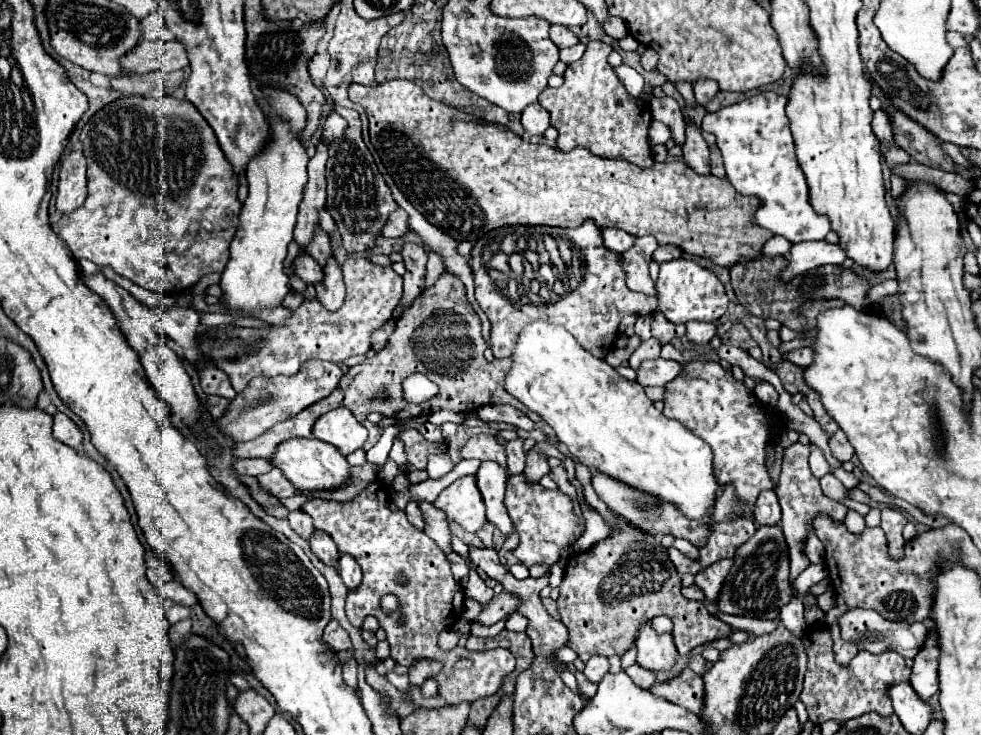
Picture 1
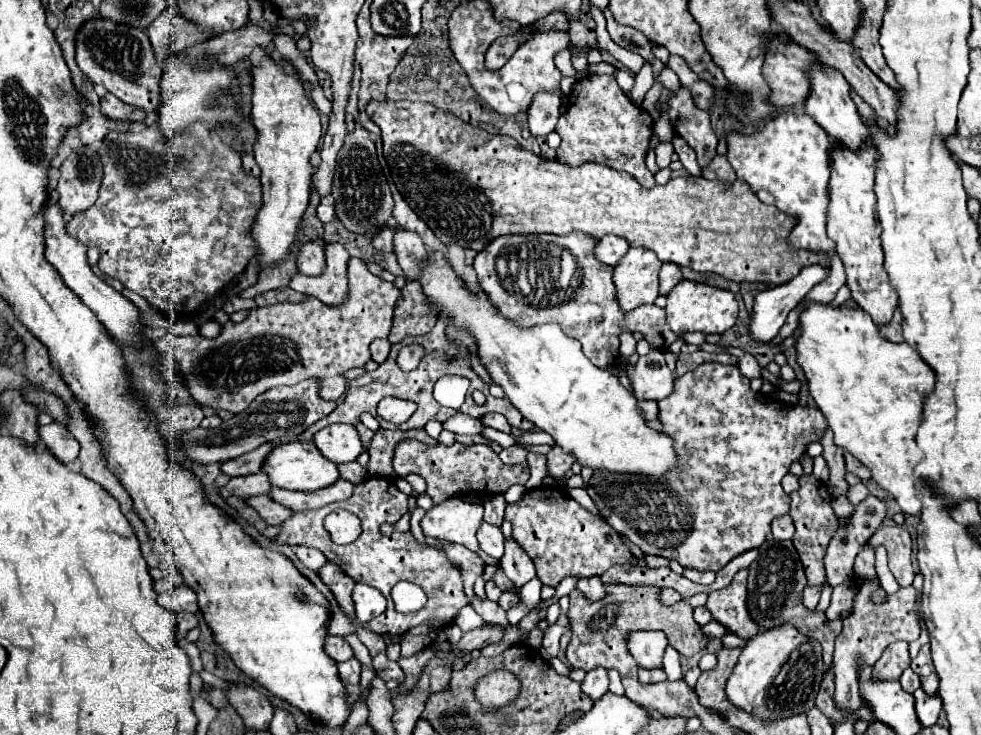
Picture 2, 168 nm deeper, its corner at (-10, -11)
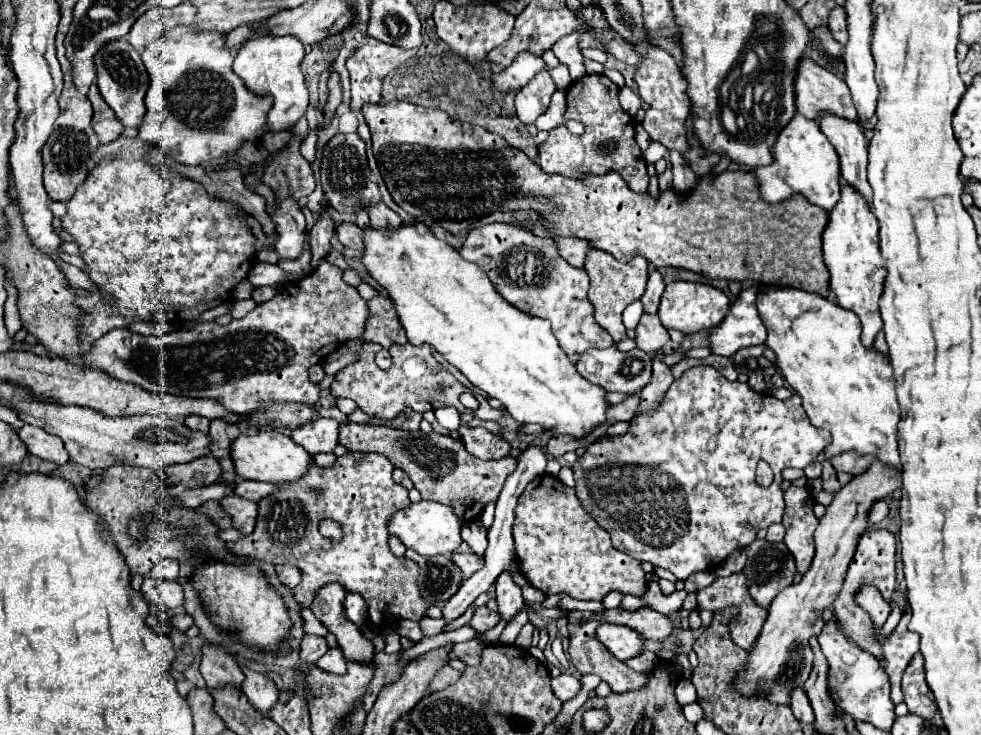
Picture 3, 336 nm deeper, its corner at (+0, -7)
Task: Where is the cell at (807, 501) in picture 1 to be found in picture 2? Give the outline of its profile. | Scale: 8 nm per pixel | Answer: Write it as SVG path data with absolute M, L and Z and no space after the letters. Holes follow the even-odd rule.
M812 473L810 475L802 475L800 479L800 489L790 493L792 497L792 505L790 505L790 517L796 525L796 533L794 533L794 547L800 555L800 561L804 565L806 577L808 577L808 585L824 585L826 583L826 569L824 569L824 555L826 555L826 547L832 539L832 535L836 533L840 519L836 517L834 509L832 509L832 495L828 493L826 485L822 481L818 481Z

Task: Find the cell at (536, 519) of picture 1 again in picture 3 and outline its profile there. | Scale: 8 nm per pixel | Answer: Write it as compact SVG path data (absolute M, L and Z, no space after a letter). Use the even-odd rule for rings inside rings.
M542 475L530 481L522 497L518 499L516 519L514 519L514 545L516 545L516 563L520 573L528 579L532 587L540 589L546 595L566 593L572 599L602 601L610 591L640 597L644 595L648 585L642 563L614 549L610 535L582 509L574 489L562 485L560 479L552 475Z

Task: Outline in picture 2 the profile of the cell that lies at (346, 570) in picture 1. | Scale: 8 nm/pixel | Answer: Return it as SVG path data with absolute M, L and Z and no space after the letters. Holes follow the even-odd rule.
M356 583L352 599L356 603L356 619L360 623L384 613L384 609L386 609L386 599L376 589L372 589L370 585L364 585L364 583Z

